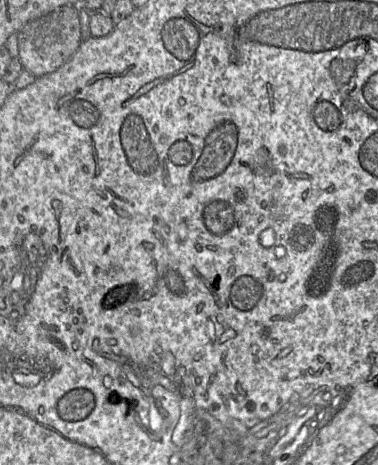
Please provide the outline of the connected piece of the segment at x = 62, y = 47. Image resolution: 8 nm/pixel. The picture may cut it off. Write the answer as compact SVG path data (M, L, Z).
M63 5L27 22L18 31L19 56L23 69L42 77L62 67L77 52L82 43L80 18L73 5Z

